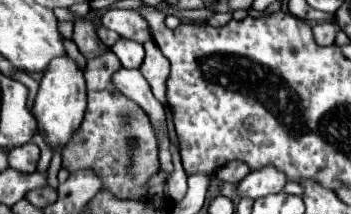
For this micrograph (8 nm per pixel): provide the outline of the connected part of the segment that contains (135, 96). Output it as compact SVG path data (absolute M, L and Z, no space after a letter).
M121 68L113 76L113 82L115 82L115 86L123 94L127 94L127 98L137 102L149 114L151 124L153 124L153 128L157 132L157 140L159 140L161 170L167 170L167 178L171 178L171 174L173 174L173 160L171 160L171 138L169 138L169 130L167 130L165 106L153 96L151 86L147 84L147 80L143 78L143 74L139 70Z

